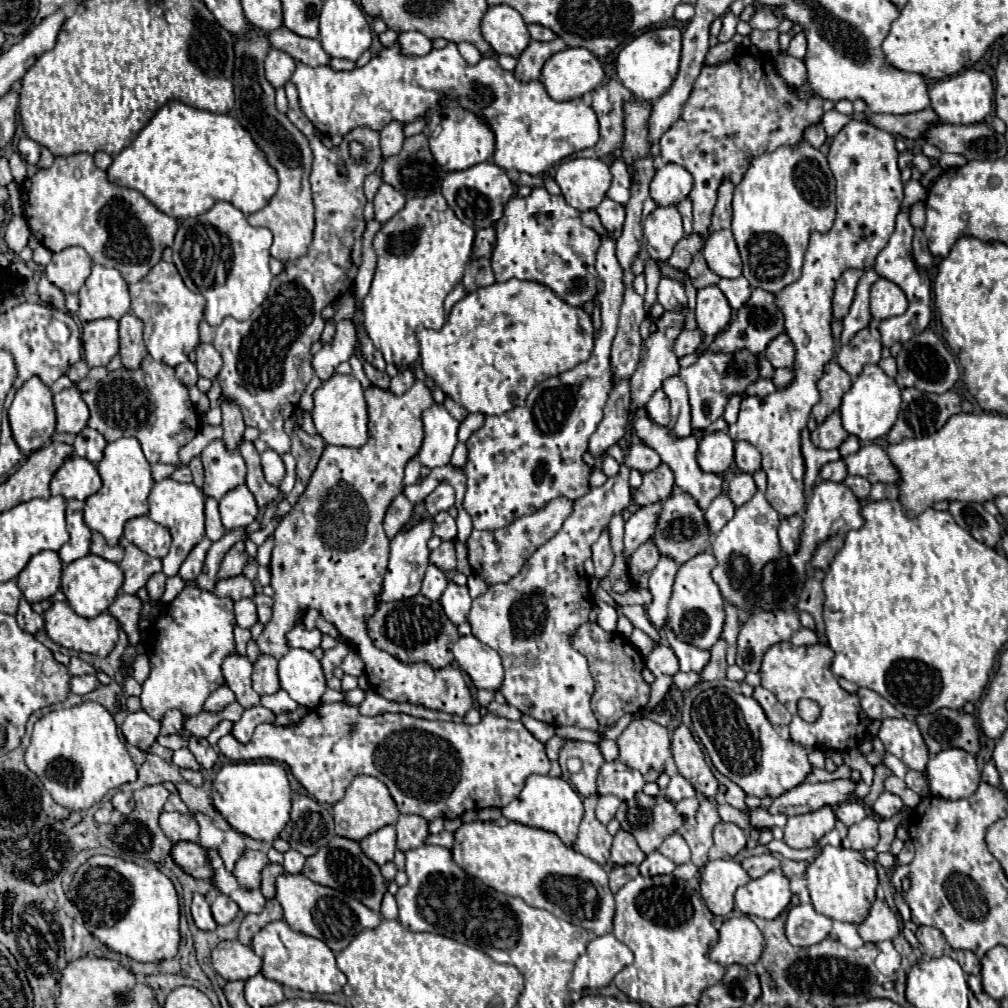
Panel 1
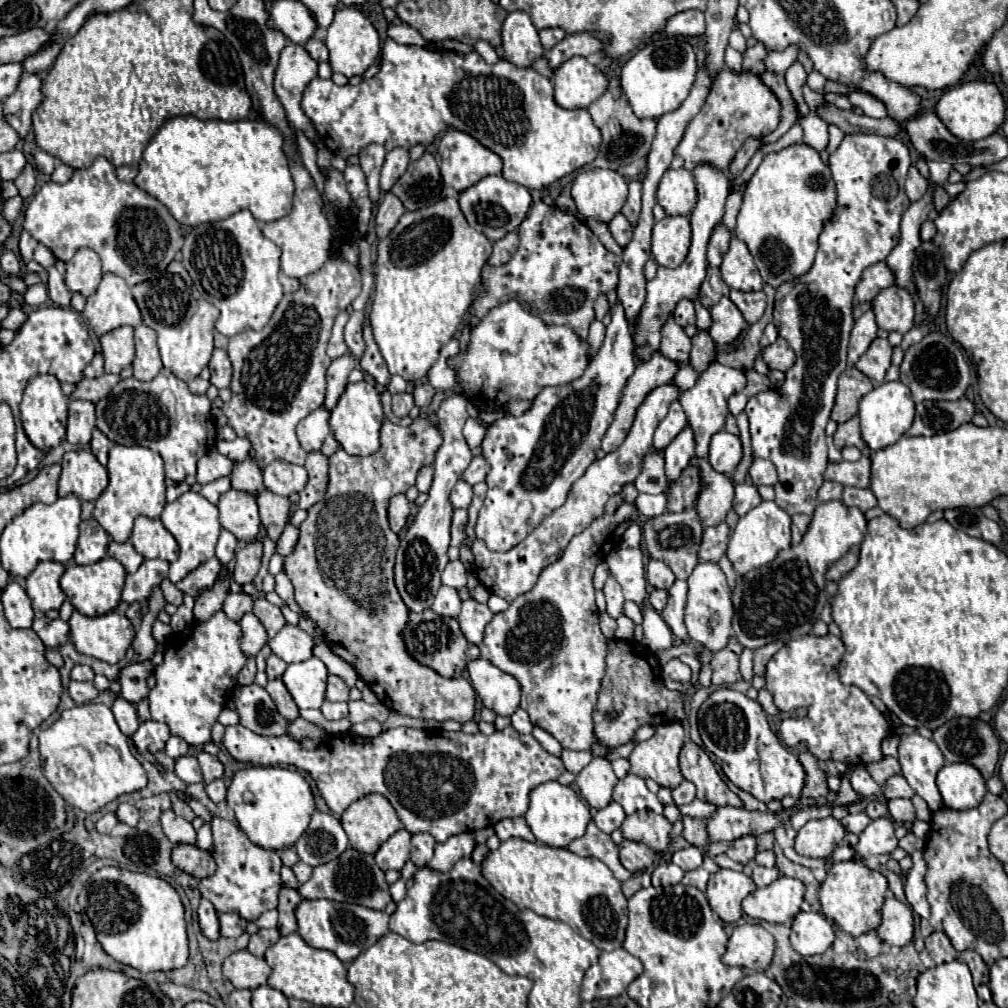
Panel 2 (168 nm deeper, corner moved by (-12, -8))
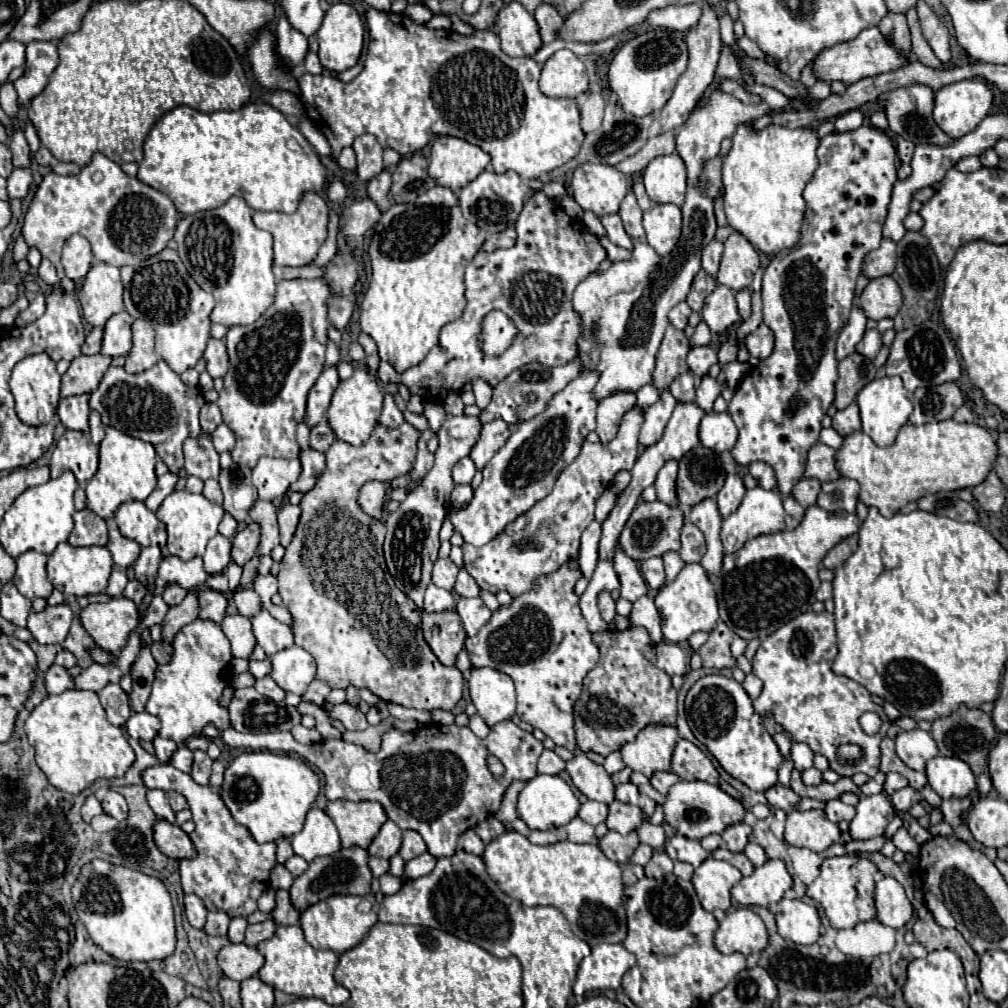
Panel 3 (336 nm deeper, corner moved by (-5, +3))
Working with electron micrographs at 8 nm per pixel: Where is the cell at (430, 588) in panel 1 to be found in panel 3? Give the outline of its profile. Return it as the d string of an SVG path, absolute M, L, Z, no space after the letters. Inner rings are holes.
M431 583L425 591L425 611L453 611L453 609L455 609L453 593Z

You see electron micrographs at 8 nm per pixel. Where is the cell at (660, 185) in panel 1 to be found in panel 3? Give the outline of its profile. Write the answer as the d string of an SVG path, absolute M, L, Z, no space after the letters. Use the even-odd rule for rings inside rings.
M677 153L655 157L643 173L643 183L653 203L683 205L685 181L685 163Z

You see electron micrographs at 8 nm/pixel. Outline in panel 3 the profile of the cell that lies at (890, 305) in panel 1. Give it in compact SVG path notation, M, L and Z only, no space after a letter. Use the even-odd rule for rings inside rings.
M893 277L871 279L859 297L859 305L873 321L885 317L893 319L901 309L901 289L897 289L897 281L893 281Z

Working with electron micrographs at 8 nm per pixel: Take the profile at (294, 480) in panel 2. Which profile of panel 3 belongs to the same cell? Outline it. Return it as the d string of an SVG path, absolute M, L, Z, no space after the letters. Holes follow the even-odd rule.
M261 457L261 461L253 469L253 485L259 491L259 499L273 501L275 497L285 495L289 485L299 477L299 473L299 459Z

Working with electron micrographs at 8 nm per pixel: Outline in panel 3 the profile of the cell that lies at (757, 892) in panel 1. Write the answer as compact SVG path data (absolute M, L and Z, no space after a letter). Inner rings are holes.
M769 859L765 865L755 867L749 877L743 877L733 889L731 897L739 905L761 905L769 907L771 903L779 903L783 893L791 889L793 879L781 859Z

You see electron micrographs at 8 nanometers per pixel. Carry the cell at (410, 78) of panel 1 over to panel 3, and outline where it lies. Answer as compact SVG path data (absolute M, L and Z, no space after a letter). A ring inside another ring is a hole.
M369 9L367 11L367 27L369 27L369 47L367 47L367 59L365 59L365 67L363 71L349 83L343 83L339 77L333 77L333 75L311 75L311 73L303 73L297 83L299 83L299 89L301 93L297 95L301 105L305 107L305 113L307 117L311 119L311 123L327 137L329 145L331 145L331 159L337 161L341 149L345 147L351 147L353 139L357 135L365 135L365 133L371 133L377 137L377 141L381 141L383 147L393 147L395 151L399 151L403 157L405 155L411 155L419 149L423 149L429 139L433 135L451 135L451 137L459 137L459 139L465 139L467 143L471 145L477 145L481 147L485 153L491 155L491 163L493 163L493 169L495 173L505 173L509 169L513 169L515 173L519 173L521 179L537 179L541 173L549 173L561 165L565 165L567 161L571 161L581 145L583 145L583 131L581 131L581 125L579 125L579 119L581 119L581 113L579 113L579 107L575 103L575 99L551 99L547 95L543 95L539 91L539 73L541 73L541 67L531 59L531 57L519 57L519 59L513 59L513 57L507 57L501 47L499 47L499 37L493 33L493 31L475 31L473 35L465 37L465 35L459 35L451 29L447 31L431 31L427 29L425 25L417 25L413 23L409 17L405 15L395 15L395 13L385 13L385 11L377 11L377 9Z

